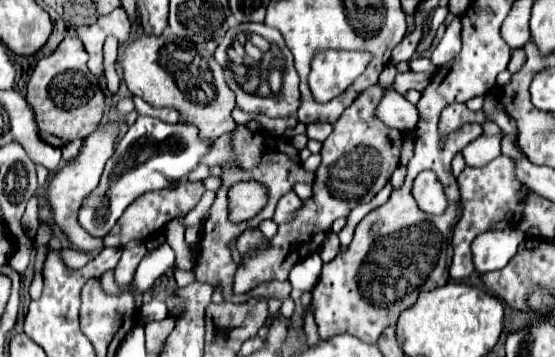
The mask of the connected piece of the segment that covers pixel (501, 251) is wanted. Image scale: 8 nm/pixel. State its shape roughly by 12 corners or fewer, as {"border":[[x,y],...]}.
{"border":[[521,229],[487,231],[473,241],[479,273],[511,261]]}

